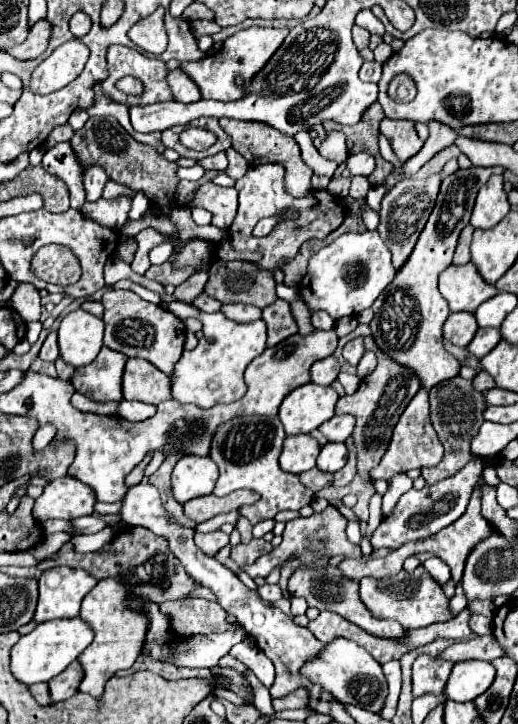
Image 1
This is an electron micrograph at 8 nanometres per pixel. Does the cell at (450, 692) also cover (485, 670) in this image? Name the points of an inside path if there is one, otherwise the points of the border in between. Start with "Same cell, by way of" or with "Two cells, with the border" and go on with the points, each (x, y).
Same cell, by way of (467, 681)

